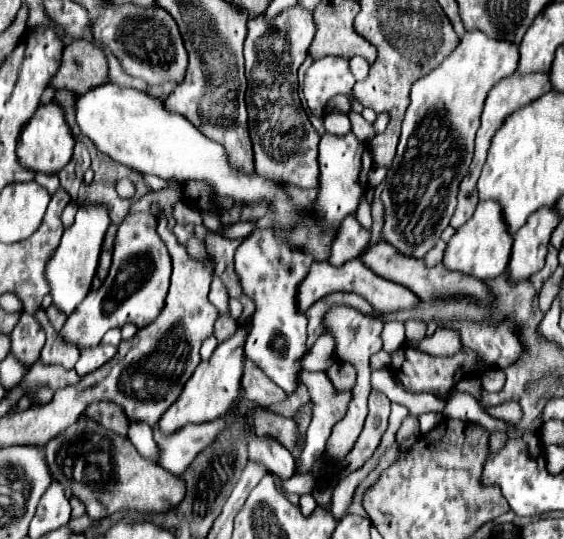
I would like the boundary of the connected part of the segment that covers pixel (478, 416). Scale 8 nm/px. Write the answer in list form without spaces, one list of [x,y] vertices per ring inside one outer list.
[[[452,390],[442,416],[444,418],[460,418],[460,420],[478,422],[489,431],[507,432],[510,429],[508,422],[493,418],[486,412],[482,412],[478,400],[474,400],[468,392],[458,392],[458,390]]]

